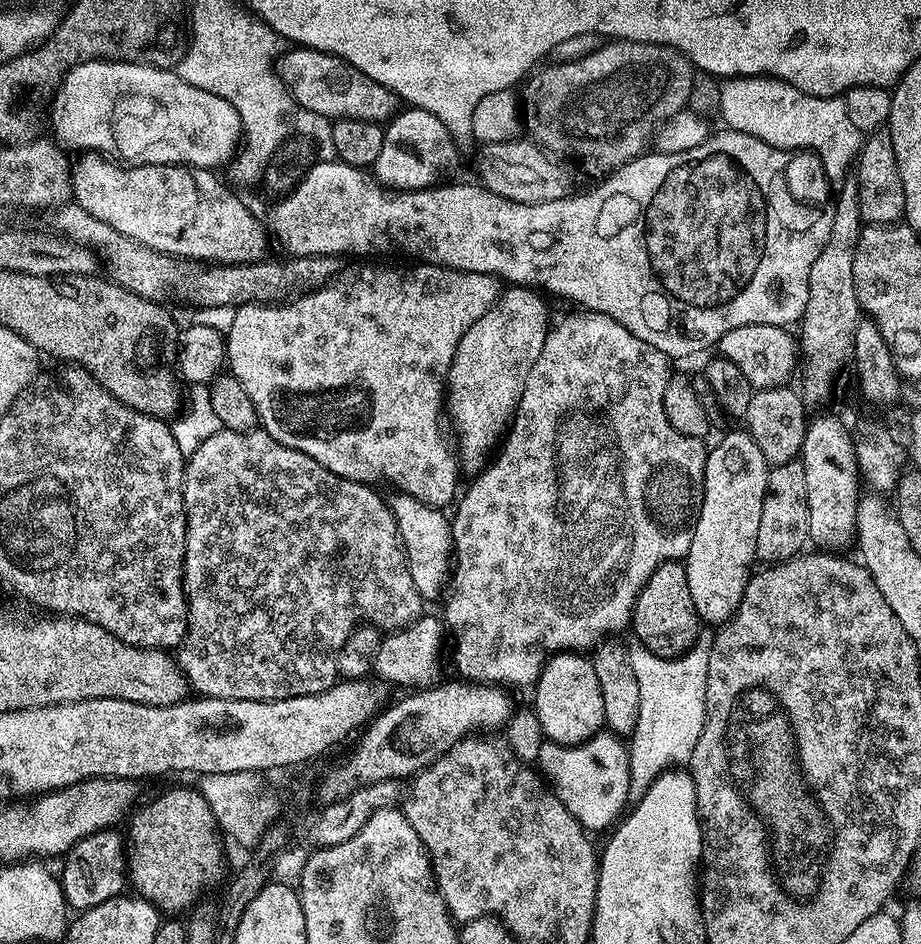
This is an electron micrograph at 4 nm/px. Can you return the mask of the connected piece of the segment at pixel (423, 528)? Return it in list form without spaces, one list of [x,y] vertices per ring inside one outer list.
[[[393,495],[390,507],[398,522],[404,553],[408,559],[410,578],[418,586],[418,594],[426,602],[432,602],[445,595],[454,572],[454,549],[452,547],[452,526],[449,517],[439,508],[420,504],[412,496]]]

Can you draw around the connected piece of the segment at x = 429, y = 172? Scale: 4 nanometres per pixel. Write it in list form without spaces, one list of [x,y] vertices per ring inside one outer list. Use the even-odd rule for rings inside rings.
[[[411,106],[397,111],[384,128],[382,154],[378,154],[374,165],[374,176],[389,190],[415,190],[431,188],[447,181],[456,164],[458,145],[446,126],[421,108]]]

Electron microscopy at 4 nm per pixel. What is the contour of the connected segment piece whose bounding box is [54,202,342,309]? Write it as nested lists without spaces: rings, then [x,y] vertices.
[[[75,202],[63,205],[55,216],[54,228],[57,233],[100,251],[112,271],[109,272],[111,279],[126,290],[153,300],[156,304],[167,305],[168,300],[177,300],[180,304],[188,304],[189,309],[242,304],[271,306],[309,296],[311,292],[328,287],[330,282],[341,275],[342,260],[339,256],[298,256],[288,260],[268,260],[265,264],[201,262],[183,256],[171,256],[168,252],[150,250],[137,244],[135,240],[118,234],[114,226],[98,222],[94,214],[82,210],[82,206]]]

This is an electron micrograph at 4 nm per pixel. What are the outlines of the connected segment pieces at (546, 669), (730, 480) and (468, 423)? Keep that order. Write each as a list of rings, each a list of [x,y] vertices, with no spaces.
[[[557,652],[556,655],[548,657],[547,664],[540,669],[540,677],[535,682],[534,691],[536,691],[534,711],[545,737],[551,743],[581,744],[604,728],[602,690],[598,686],[598,674],[594,674],[594,666],[587,655],[574,652]]]
[[[746,430],[728,432],[716,445],[708,448],[704,471],[704,501],[696,513],[690,550],[683,561],[686,582],[690,582],[690,598],[694,598],[694,610],[705,625],[727,624],[742,602],[742,594],[753,567],[751,564],[756,560],[758,525],[762,518],[762,502],[766,498],[769,467],[766,458],[762,458],[762,450],[758,450],[758,442],[754,442]]]
[[[528,286],[505,287],[488,307],[486,314],[474,321],[458,342],[446,377],[446,416],[452,419],[452,424],[460,435],[458,464],[463,471],[465,468],[471,474],[479,473],[489,463],[494,449],[501,443],[511,425],[516,407],[520,405],[528,370],[538,358],[544,339],[548,336],[550,319],[548,320],[548,308],[544,305],[543,298],[545,299],[539,291]]]

